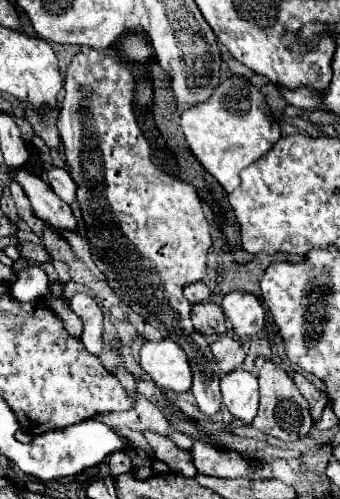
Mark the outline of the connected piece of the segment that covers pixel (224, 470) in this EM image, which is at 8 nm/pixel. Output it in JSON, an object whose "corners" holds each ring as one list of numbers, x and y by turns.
{"corners":[[194,443,190,449,192,463,198,473,202,475,212,475,212,477,226,477,226,479,236,479,236,477,248,477,248,479,270,479,272,469,266,465,264,469,260,467,258,471,252,471,248,463,236,455,234,451,220,451,216,447,210,447,206,443]]}

